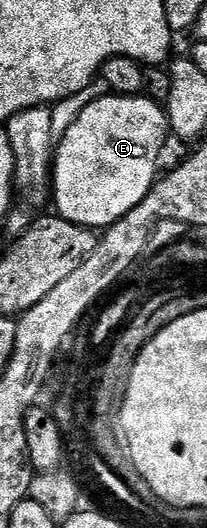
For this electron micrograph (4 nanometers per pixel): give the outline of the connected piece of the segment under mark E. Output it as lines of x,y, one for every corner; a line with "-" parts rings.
107,94
103,99
86,105
82,113
66,129
54,151
54,170
51,190
54,192
54,207
60,218
77,223
79,227
107,229
116,223
134,205
138,205
150,193
158,178
156,166
164,151
164,142
170,139
170,128
165,108
154,100
139,95

